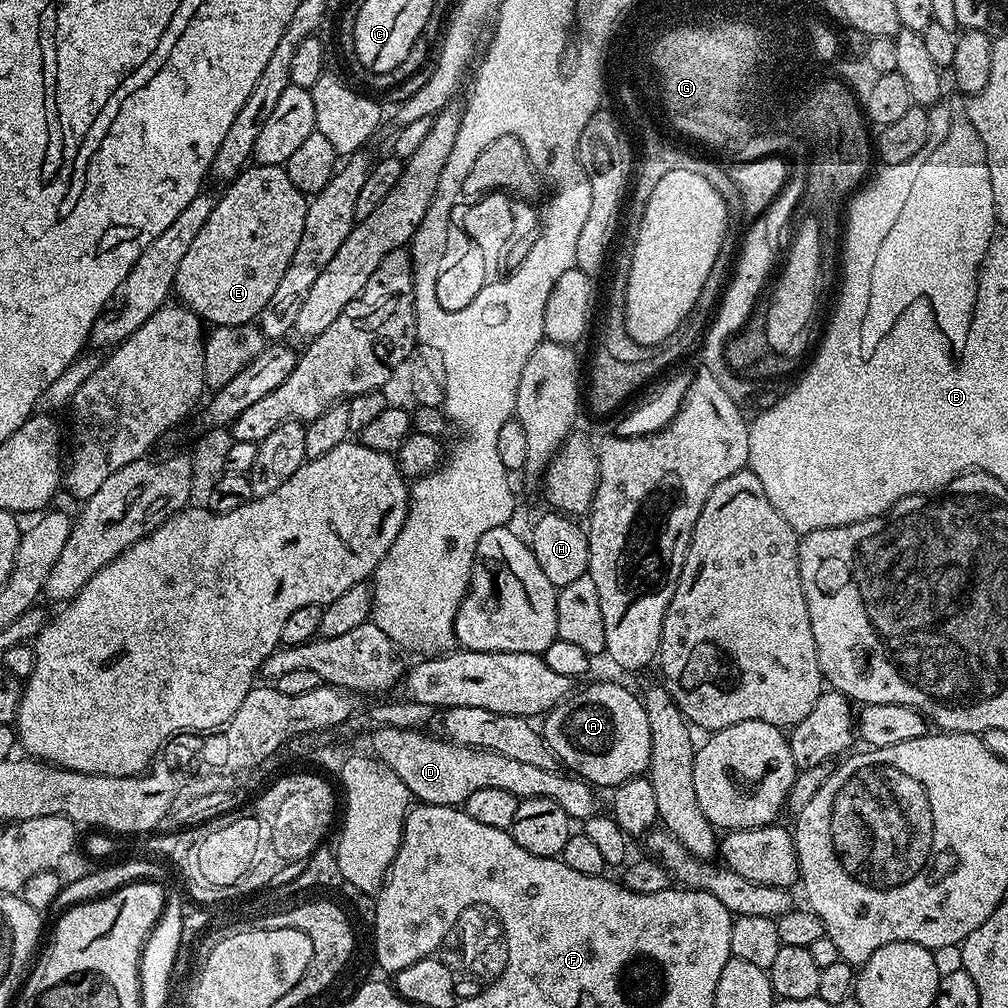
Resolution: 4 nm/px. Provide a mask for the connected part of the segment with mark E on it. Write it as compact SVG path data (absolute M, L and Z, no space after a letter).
M278 164L245 167L221 192L224 193L218 196L210 218L206 218L206 226L202 226L194 242L190 242L190 250L186 250L178 266L174 285L179 303L196 313L201 321L208 323L209 320L212 326L250 323L259 317L262 306L270 302L278 282L282 282L282 274L286 274L294 250L298 250L298 238L302 238L302 226L306 226L309 201L309 197L290 182L287 172Z

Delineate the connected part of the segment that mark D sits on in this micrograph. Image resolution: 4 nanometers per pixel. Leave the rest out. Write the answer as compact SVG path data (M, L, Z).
M394 726L374 728L370 733L371 755L390 770L394 770L394 774L402 778L408 793L419 803L462 806L466 798L470 798L470 794L475 794L477 790L487 790L491 786L497 790L506 790L521 800L550 798L558 802L558 806L562 806L562 810L566 810L566 814L576 822L583 822L597 815L597 793L587 780L563 771L541 770L539 766L506 758L506 754L454 744L447 738L435 740L434 737L427 736L428 734L424 730Z

